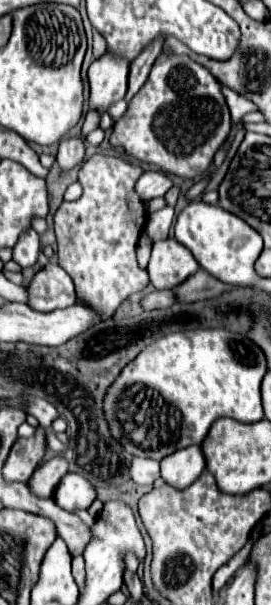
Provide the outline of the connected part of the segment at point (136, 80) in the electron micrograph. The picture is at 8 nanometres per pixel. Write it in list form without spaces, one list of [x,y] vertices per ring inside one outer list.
[[[157,39],[157,43],[153,43],[153,47],[149,47],[149,51],[143,51],[139,55],[139,59],[135,59],[131,63],[131,71],[129,71],[129,89],[127,89],[127,95],[125,95],[125,101],[129,103],[133,99],[133,95],[143,87],[145,79],[149,77],[151,73],[151,67],[153,63],[157,61],[157,57],[161,55],[161,49],[163,49],[163,39]]]

